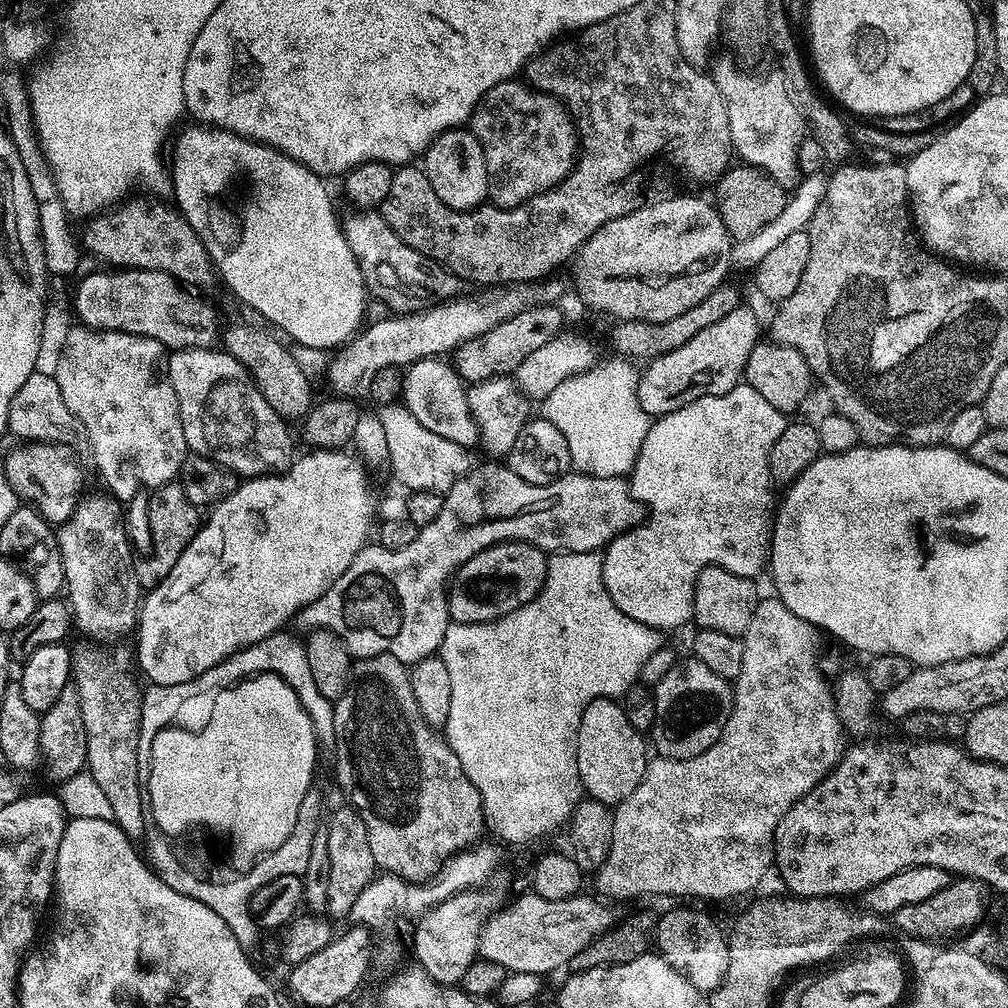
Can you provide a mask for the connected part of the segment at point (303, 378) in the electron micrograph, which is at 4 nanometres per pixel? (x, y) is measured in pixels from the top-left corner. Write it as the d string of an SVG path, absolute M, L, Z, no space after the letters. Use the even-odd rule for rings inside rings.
M252 324L230 325L225 332L224 329L222 332L223 351L228 352L248 371L252 383L260 391L262 398L270 402L270 406L278 415L289 421L296 419L299 421L307 416L308 409L314 403L312 388L308 385L311 384L310 377L302 372L302 367L293 356L293 349L279 335L273 334L267 327L264 328L255 328Z

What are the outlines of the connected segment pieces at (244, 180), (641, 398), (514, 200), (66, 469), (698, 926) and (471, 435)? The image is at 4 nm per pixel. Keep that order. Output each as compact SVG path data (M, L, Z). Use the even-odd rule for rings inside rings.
M194 127L198 128L186 129L176 140L176 149L172 152L172 192L176 195L176 200L174 199L175 207L204 243L204 249L208 252L208 259L211 260L213 269L218 273L219 279L221 276L224 279L225 286L246 307L253 308L262 319L269 320L269 322L264 322L271 325L273 329L281 328L281 330L276 330L279 330L289 341L295 342L297 345L330 350L332 347L332 349L335 349L351 340L366 320L366 299L364 300L366 289L360 267L346 242L344 229L338 216L336 220L336 212L332 209L332 196L328 193L327 186L324 185L327 183L315 172L312 172L306 166L302 166L297 160L287 156L285 152L279 152L276 148L270 147L269 144L262 144L258 140L248 140L245 136L240 136L236 132L227 132L224 128Z
M741 306L730 310L730 314L726 314L726 318L721 318L718 322L713 322L711 326L706 326L706 330L701 330L695 338L690 338L690 342L678 346L678 350L670 350L670 354L662 354L662 358L647 361L645 368L648 369L640 372L640 381L636 391L636 397L642 410L650 418L659 418L671 412L677 412L682 406L703 396L717 396L734 390L737 384L741 383L750 350L761 337L759 334L760 320L756 317L755 310Z
M516 78L503 80L498 86L491 88L472 111L470 121L470 131L478 138L482 154L486 158L488 200L498 208L516 208L562 183L571 172L578 155L576 128L564 105L547 92L531 90L525 83L519 84L518 81Z
M28 442L22 447L24 448L14 451L9 462L6 462L8 481L14 486L16 495L20 497L21 501L31 502L35 507L39 508L40 513L53 526L59 526L66 523L67 520L71 520L81 503L80 491L84 488L84 472L80 469L79 462L76 461L77 453L69 448L67 444Z
M676 908L656 921L654 948L678 974L682 974L699 992L711 994L722 982L728 965L728 938L710 917L696 908Z
M432 357L409 365L403 373L401 401L424 428L470 450L481 441L480 431L473 418L464 381L455 367L445 362L445 359Z

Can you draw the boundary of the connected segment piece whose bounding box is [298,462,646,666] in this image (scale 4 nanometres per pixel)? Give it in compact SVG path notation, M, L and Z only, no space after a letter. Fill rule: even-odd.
M477 463L468 475L460 478L458 482L443 495L444 501L442 502L442 510L438 514L438 518L434 518L434 522L430 522L430 526L419 529L414 538L414 542L410 542L410 546L405 546L403 550L386 550L380 543L372 542L364 547L363 550L356 555L354 562L350 562L350 566L346 566L346 574L342 574L335 582L329 584L326 591L322 593L318 599L314 602L310 602L298 614L298 621L300 620L300 624L304 627L304 630L324 628L328 632L333 632L333 634L342 638L346 650L354 658L393 656L402 661L405 666L411 666L418 663L422 658L434 656L439 653L440 643L450 623L446 585L451 581L452 575L454 575L466 561L470 558L474 558L474 554L486 550L492 544L503 544L505 542L532 544L545 554L555 554L557 552L594 552L603 549L616 536L622 535L623 532L629 532L630 529L635 528L637 524L645 519L645 509L632 497L629 481L623 476L586 476L583 472L573 471L567 476L563 476L560 480L555 480L552 484L531 484L522 478L518 478L518 474L514 474L514 470L510 470L507 463L488 463L492 464L478 465Z

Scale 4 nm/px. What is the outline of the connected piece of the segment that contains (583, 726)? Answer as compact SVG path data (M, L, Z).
M612 698L595 700L586 706L576 739L580 787L593 800L615 806L630 798L643 782L650 759L650 744L645 733L630 726L623 703Z

